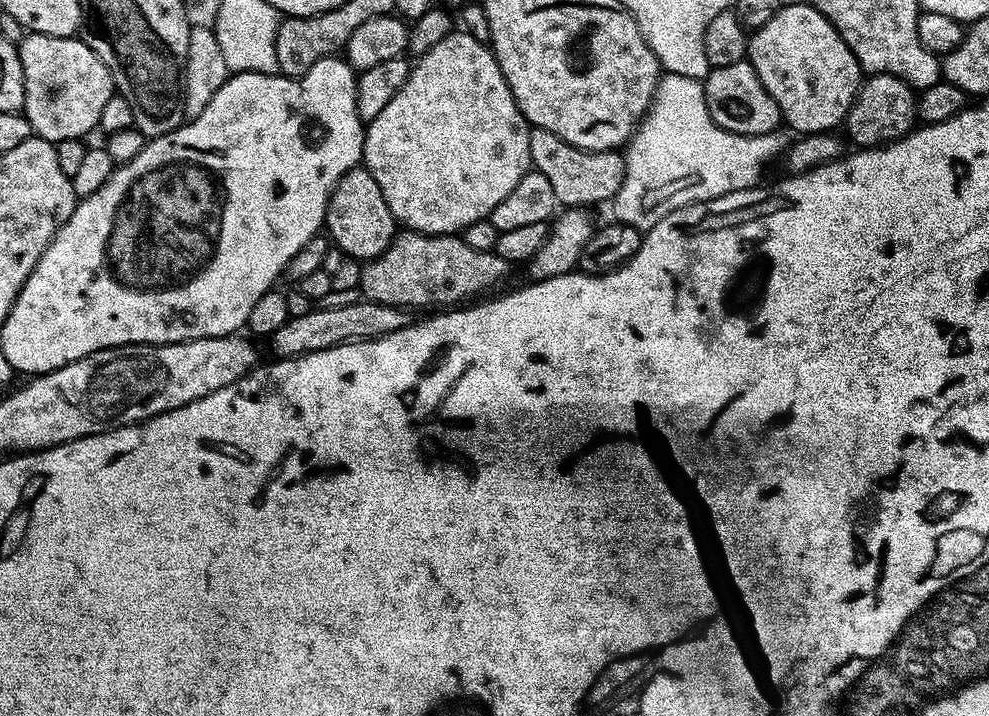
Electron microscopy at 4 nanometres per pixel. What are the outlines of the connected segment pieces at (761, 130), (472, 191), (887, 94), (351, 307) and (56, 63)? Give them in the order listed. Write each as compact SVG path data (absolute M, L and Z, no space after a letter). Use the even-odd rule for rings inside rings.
M747 59L734 62L734 66L718 66L711 69L702 83L710 118L714 118L719 128L725 128L734 134L749 136L775 132L781 127L780 107L774 102L766 86L762 86L754 66L749 64Z
M453 30L449 36L442 38L442 42L426 50L426 54L412 64L412 73L406 78L402 90L398 90L398 94L390 98L390 103L383 108L382 114L378 114L378 118L367 121L362 164L368 169L374 182L378 182L378 190L382 190L382 198L386 198L386 206L390 206L390 214L401 229L431 236L451 236L463 233L464 228L474 222L489 219L494 206L498 206L498 202L502 202L502 198L506 198L506 194L510 194L510 190L514 190L514 186L518 186L518 182L522 182L524 175L532 168L529 122L516 105L514 94L498 66L496 53L491 47L478 41L465 30Z
M890 74L869 75L860 85L856 93L856 101L853 102L848 112L846 129L848 136L853 140L857 149L879 148L881 144L890 144L893 140L900 140L917 127L916 97L911 84L901 76Z
M355 298L349 304L336 304L333 308L324 308L328 306L316 306L313 312L304 312L293 315L286 322L286 326L281 326L279 330L274 330L274 334L270 338L272 344L272 356L276 358L291 358L301 356L302 354L310 354L318 350L326 350L334 346L342 346L343 344L353 344L355 340L377 340L391 332L402 330L406 326L410 326L414 322L414 316L407 308L395 308L394 306L382 306L378 302L370 302L363 298Z
M28 32L18 47L26 86L23 115L28 117L33 133L42 140L53 142L87 137L87 132L99 125L102 110L114 94L112 75L102 58L98 58L98 54L94 54L94 50L90 50L90 46L76 36L47 36L41 32Z

